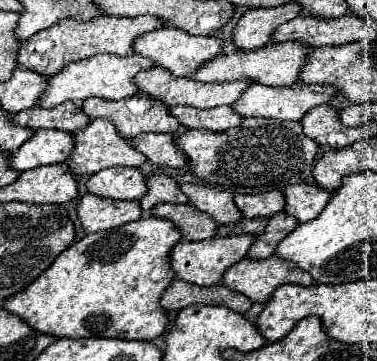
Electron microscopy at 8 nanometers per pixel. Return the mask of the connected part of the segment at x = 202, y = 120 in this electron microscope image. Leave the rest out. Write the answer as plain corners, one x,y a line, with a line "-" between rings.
172,107
170,115
180,121
186,129
206,129
206,131
226,131
236,127
242,117
232,111
232,107
212,107
212,109
194,109
194,107

